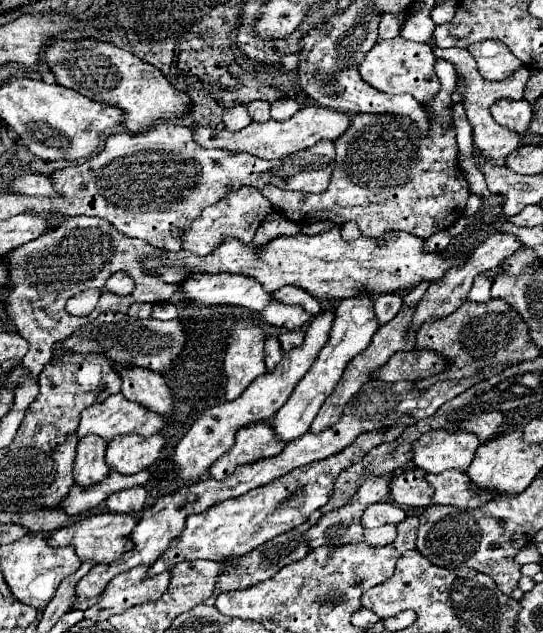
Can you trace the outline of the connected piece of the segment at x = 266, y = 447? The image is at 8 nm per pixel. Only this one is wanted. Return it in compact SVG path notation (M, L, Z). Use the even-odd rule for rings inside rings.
M266 423L240 427L236 431L232 449L210 467L210 477L224 481L226 477L234 475L240 465L250 465L258 459L274 457L282 449L284 447L280 447L280 443L272 443L272 427L268 427Z

